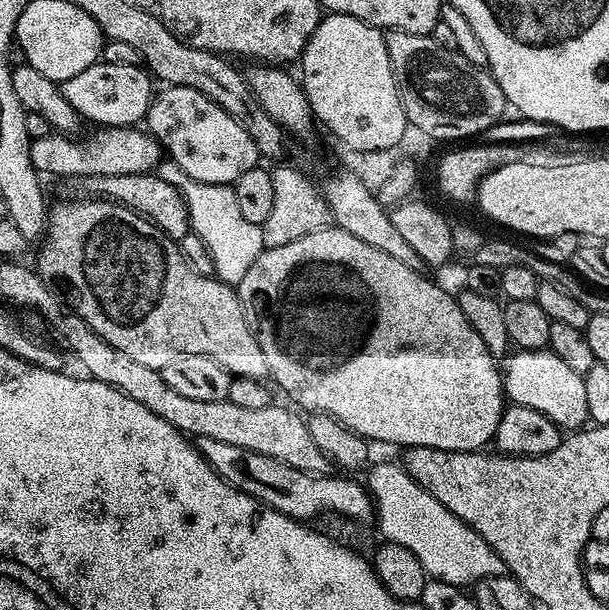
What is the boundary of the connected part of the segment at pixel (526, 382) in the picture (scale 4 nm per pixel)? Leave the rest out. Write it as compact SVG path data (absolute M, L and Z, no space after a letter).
M547 348L517 350L510 353L505 360L506 362L503 362L505 396L512 405L535 408L535 412L543 412L547 420L551 420L565 432L576 432L590 421L582 374L574 372L564 360L559 360L555 352Z

